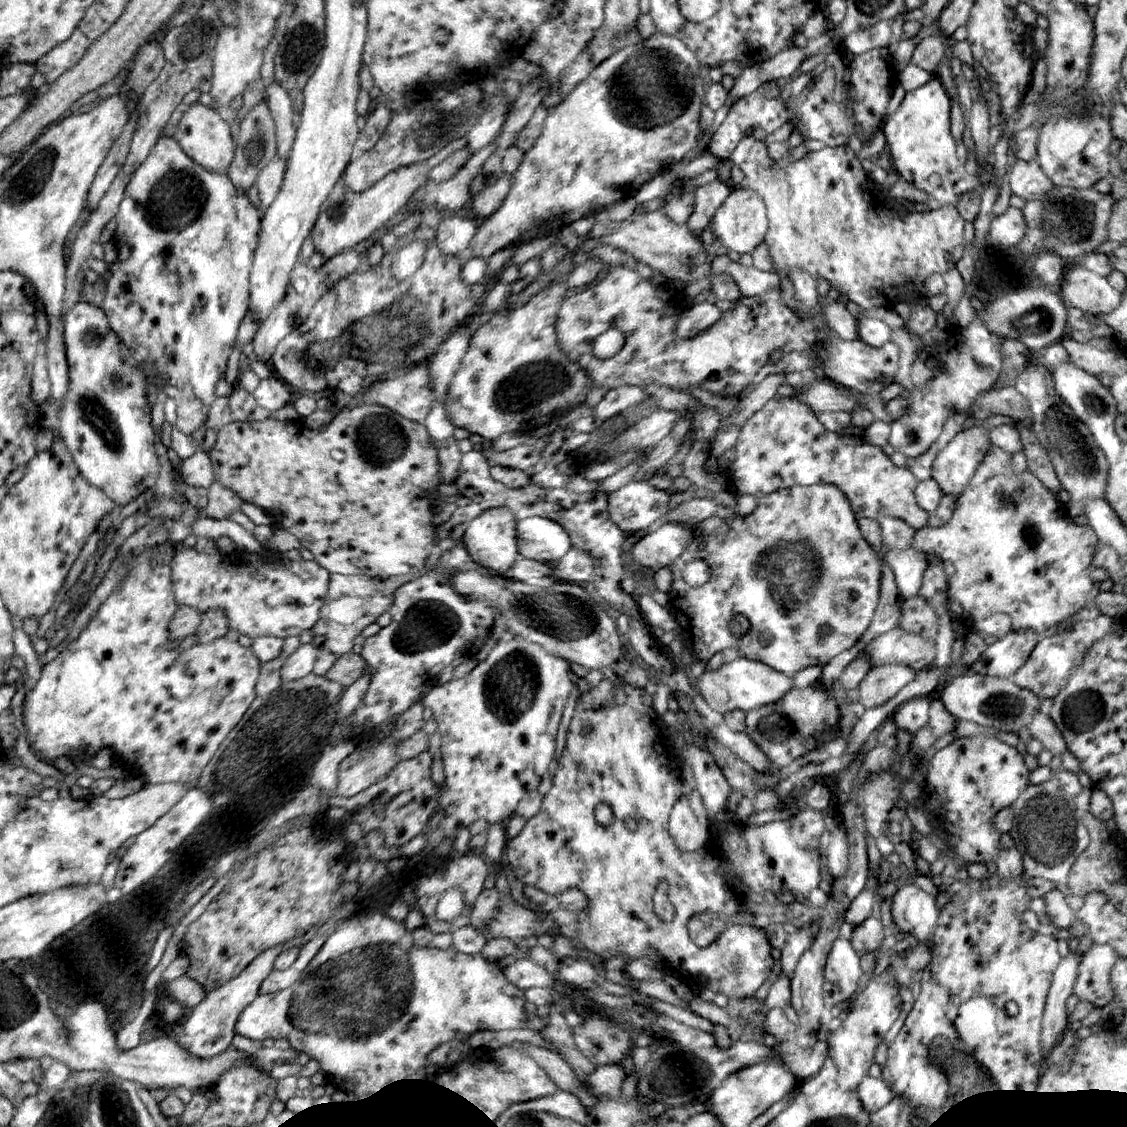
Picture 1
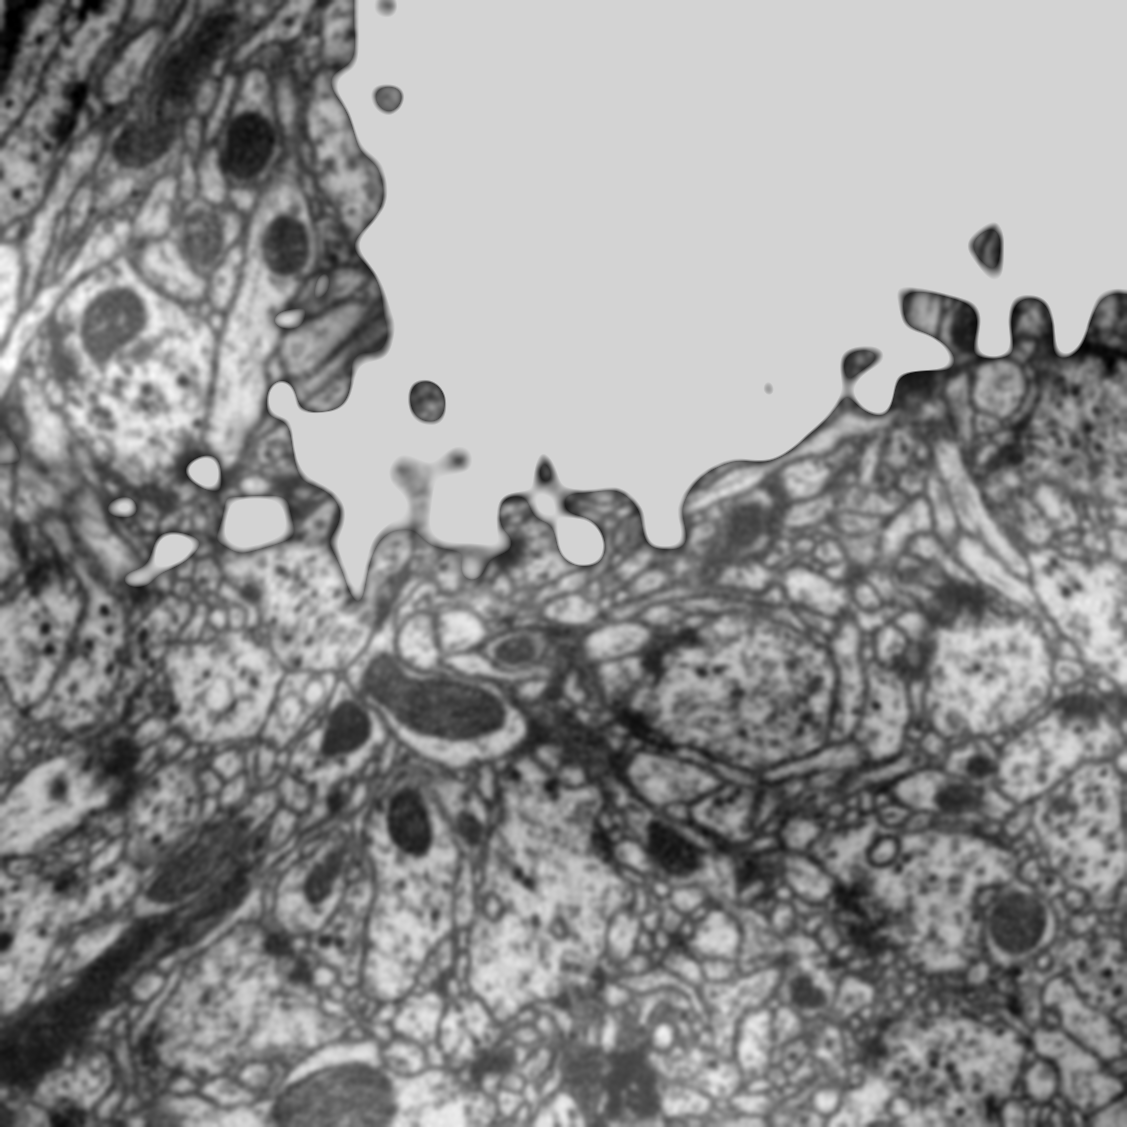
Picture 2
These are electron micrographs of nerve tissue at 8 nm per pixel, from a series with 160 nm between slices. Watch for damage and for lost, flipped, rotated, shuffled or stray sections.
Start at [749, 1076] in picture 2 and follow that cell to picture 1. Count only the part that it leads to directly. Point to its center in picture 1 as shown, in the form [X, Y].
[842, 973]

